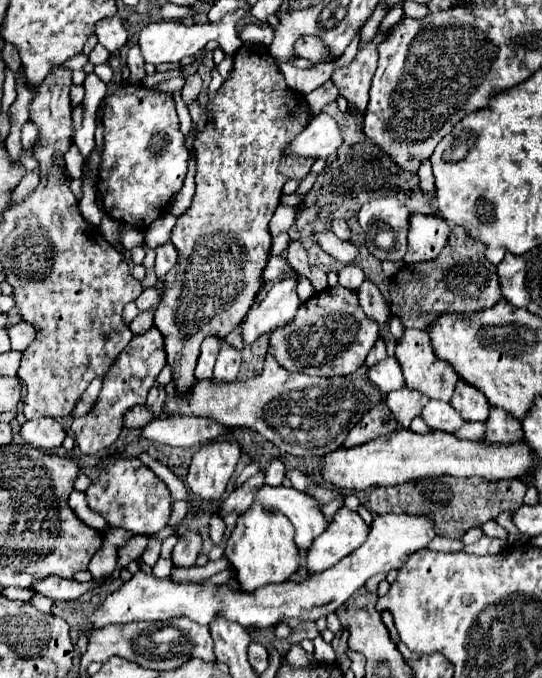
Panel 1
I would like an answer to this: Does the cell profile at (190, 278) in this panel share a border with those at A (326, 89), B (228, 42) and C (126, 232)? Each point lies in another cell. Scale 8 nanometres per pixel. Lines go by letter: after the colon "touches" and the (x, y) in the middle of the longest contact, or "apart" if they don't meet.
A: touches (308, 105)
B: touches (237, 49)
C: apart

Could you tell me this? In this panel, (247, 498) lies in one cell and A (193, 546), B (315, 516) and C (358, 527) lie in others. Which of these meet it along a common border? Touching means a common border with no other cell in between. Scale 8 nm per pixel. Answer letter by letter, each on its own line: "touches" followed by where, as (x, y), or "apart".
A: apart
B: touches (256, 490)
C: apart

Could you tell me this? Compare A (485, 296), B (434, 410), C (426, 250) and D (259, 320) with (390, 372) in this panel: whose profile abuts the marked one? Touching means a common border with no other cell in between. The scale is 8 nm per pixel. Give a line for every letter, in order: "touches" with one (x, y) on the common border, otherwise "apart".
A: apart
B: apart
C: apart
D: apart

